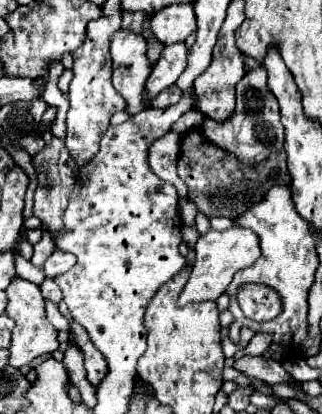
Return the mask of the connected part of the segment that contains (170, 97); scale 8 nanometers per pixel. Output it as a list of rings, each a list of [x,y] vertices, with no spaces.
[[[173,85],[173,87],[161,91],[161,93],[155,97],[155,99],[151,101],[151,107],[159,107],[159,109],[163,109],[163,107],[169,107],[169,105],[177,103],[179,99],[181,99],[181,91],[177,91],[177,87]]]

